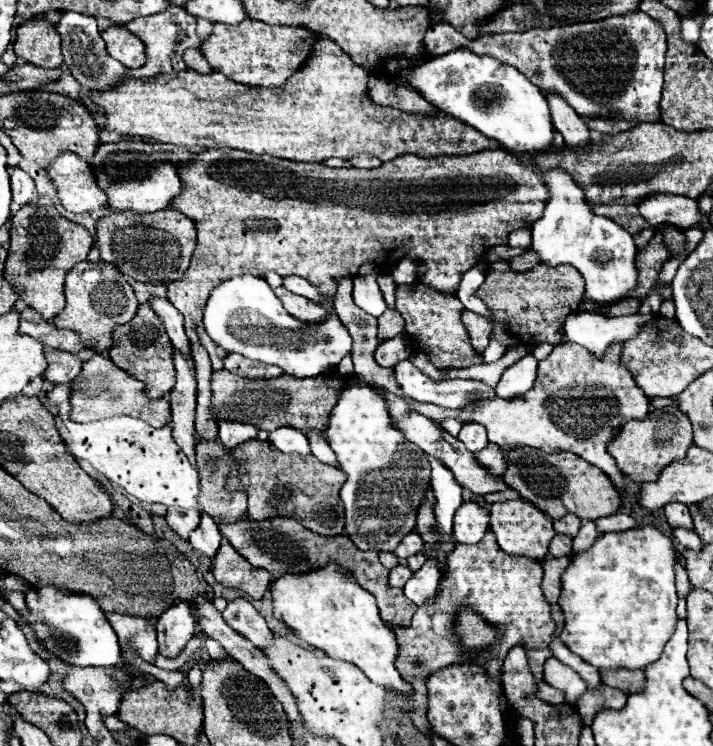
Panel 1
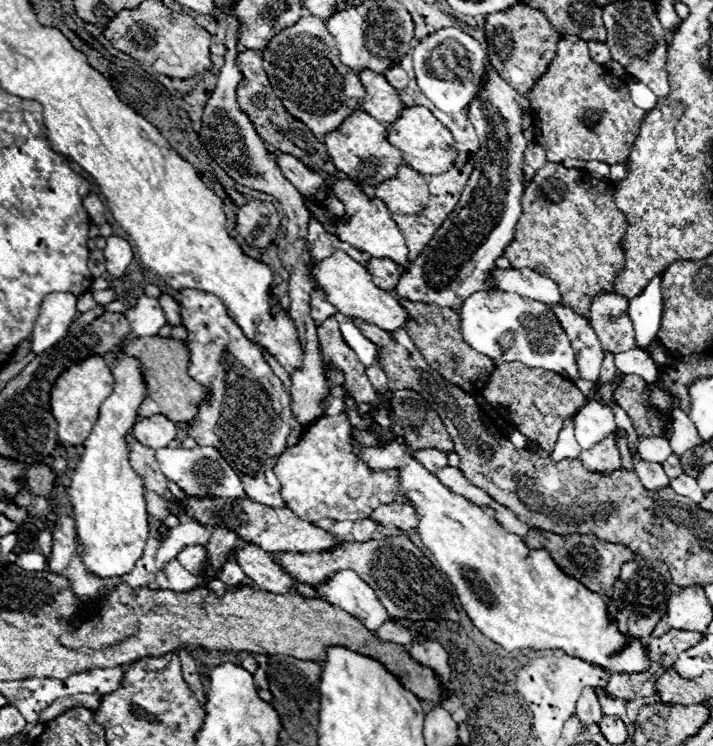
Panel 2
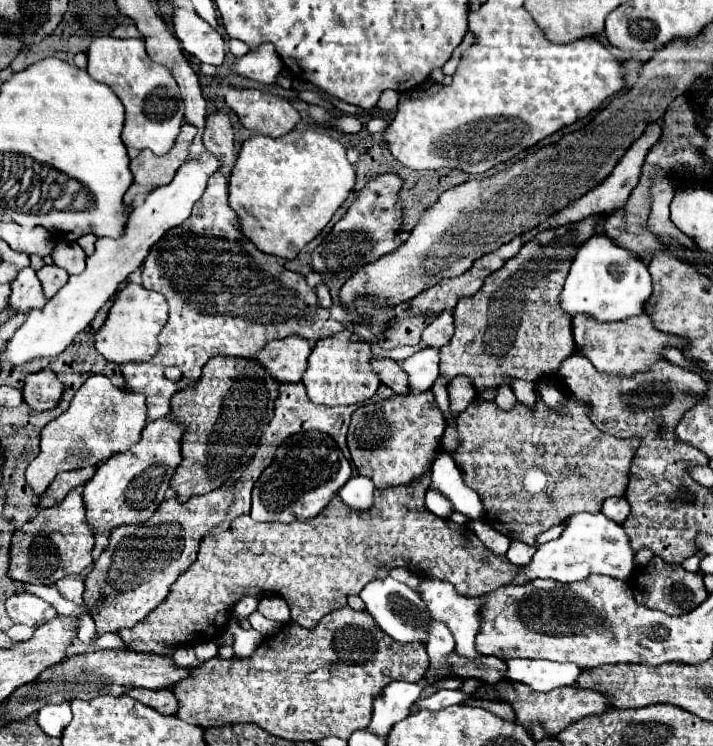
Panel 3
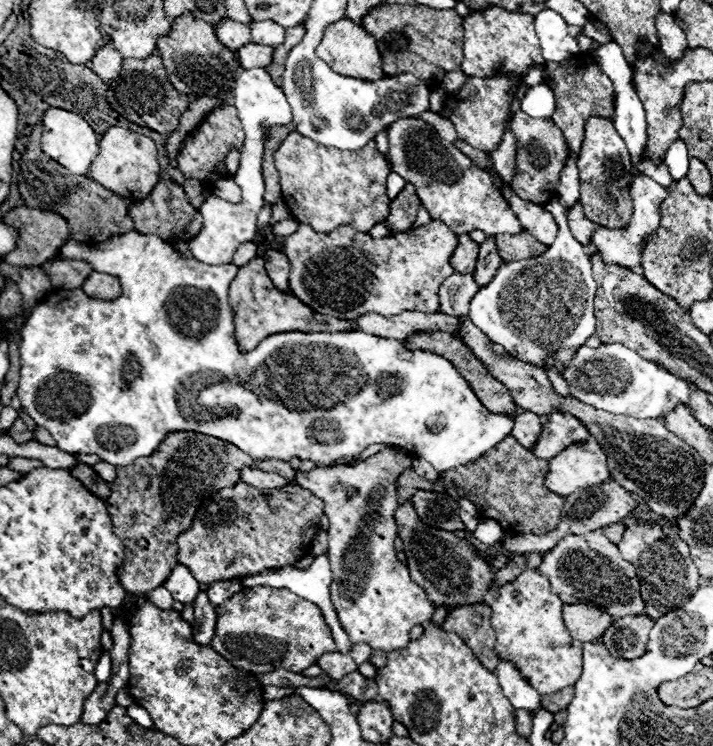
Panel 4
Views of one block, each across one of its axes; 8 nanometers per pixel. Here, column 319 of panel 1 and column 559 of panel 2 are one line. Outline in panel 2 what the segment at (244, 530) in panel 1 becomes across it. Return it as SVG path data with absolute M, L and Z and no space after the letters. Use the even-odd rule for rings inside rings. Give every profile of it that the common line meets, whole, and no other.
M530 528L528 536L526 536L526 544L528 544L528 548L544 548L546 552L550 552L556 566L566 576L582 582L588 590L598 592L600 596L610 596L612 594L612 584L618 578L622 564L636 558L626 546L600 540L592 534L566 534L566 536L562 536L562 534Z

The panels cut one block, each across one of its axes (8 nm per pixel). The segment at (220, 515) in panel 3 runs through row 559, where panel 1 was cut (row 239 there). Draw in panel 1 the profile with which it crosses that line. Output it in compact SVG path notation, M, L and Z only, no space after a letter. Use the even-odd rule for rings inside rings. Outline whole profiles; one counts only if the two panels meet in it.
M172 208L166 212L152 212L150 216L112 212L96 222L96 236L102 260L114 262L126 276L148 284L168 284L182 278L196 248L196 228L192 220Z

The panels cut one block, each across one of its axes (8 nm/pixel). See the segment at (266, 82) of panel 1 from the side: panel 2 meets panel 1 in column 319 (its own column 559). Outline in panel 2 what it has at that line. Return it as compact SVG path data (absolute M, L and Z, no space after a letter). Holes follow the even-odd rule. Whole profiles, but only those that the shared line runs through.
M524 2L514 4L514 8L486 16L484 32L486 32L488 44L492 48L492 50L488 50L490 64L498 70L498 74L516 92L522 92L522 96L526 96L526 92L530 92L530 88L536 84L536 80L542 74L546 74L546 70L556 54L558 40L562 38L540 10L532 10Z

